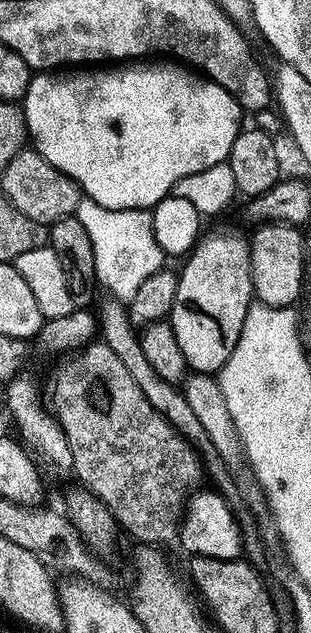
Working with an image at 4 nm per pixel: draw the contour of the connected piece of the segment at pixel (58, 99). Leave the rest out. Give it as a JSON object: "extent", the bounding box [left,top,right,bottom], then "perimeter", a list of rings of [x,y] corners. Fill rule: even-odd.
{"extent":[22,62,242,210],"perimeter":[[[144,62],[131,66],[100,68],[89,72],[92,73],[78,74],[68,78],[58,78],[56,76],[59,75],[56,74],[33,75],[28,93],[25,94],[22,101],[31,147],[42,154],[42,158],[47,164],[53,164],[58,171],[64,172],[65,176],[71,176],[89,199],[107,208],[142,208],[148,210],[155,206],[159,200],[163,200],[165,196],[169,195],[182,178],[227,161],[230,146],[234,146],[234,138],[242,131],[242,123],[240,124],[242,109],[236,103],[236,99],[224,87],[218,86],[214,81],[189,70],[183,65],[172,62]]]}

